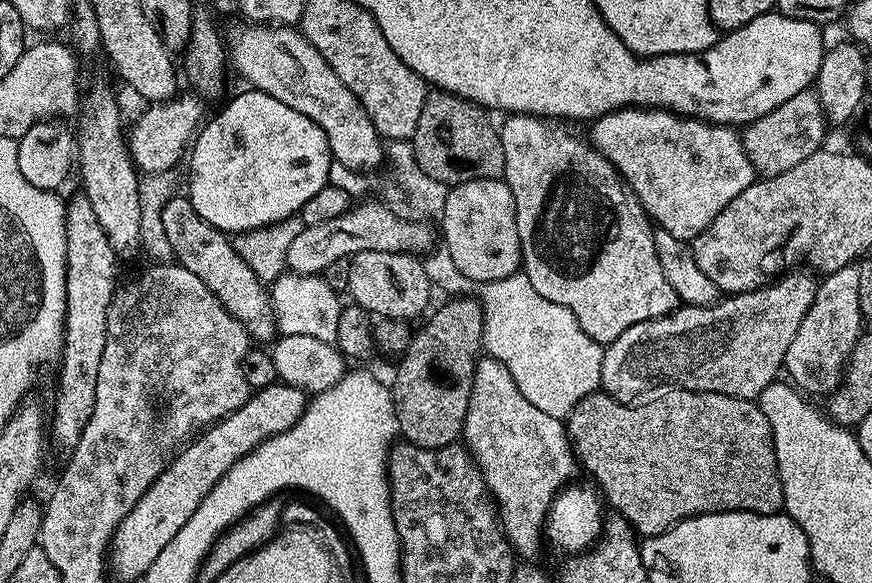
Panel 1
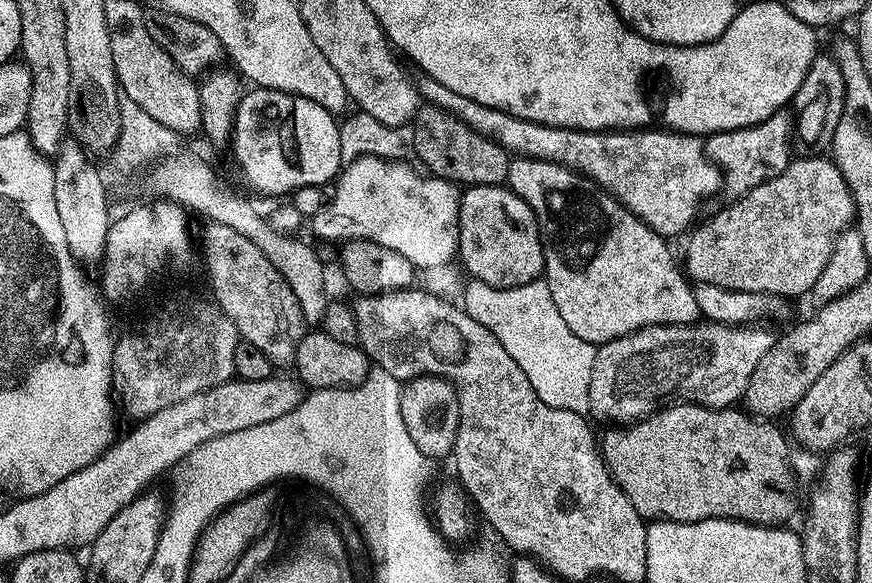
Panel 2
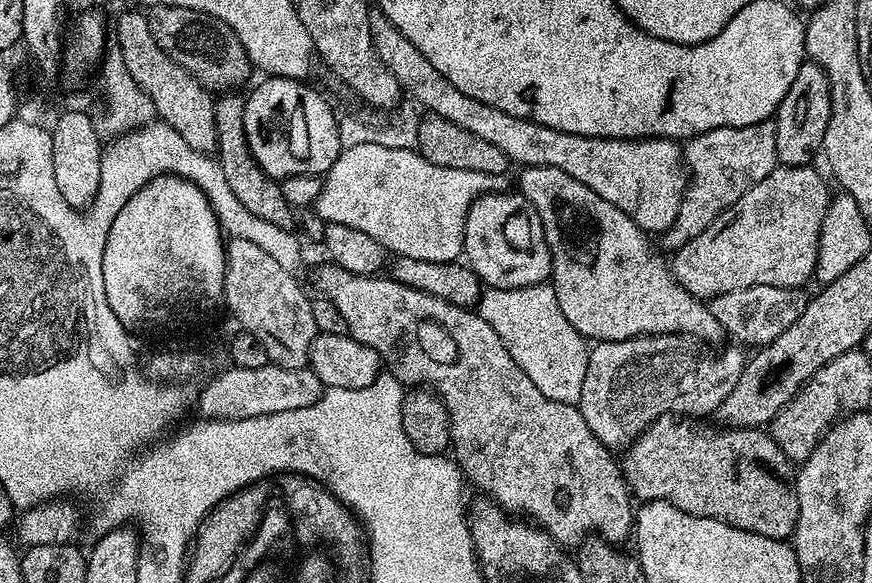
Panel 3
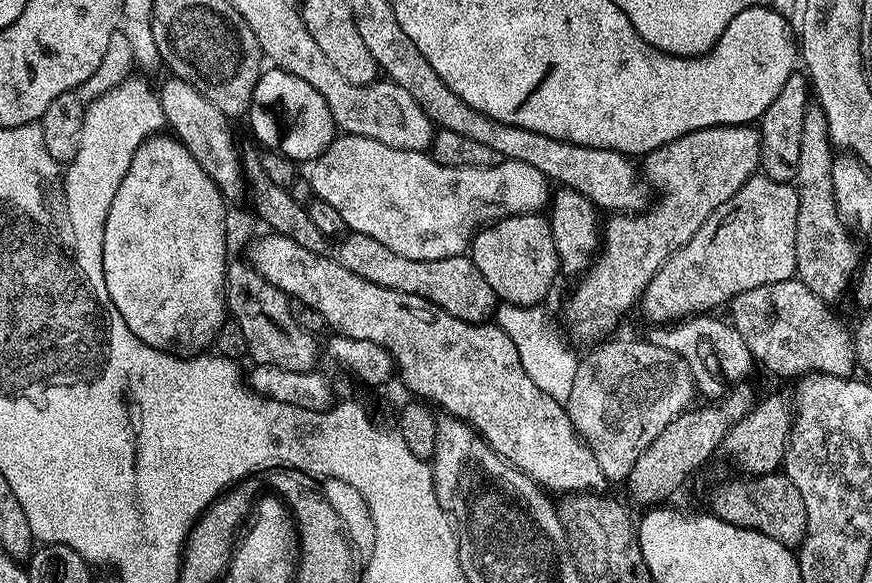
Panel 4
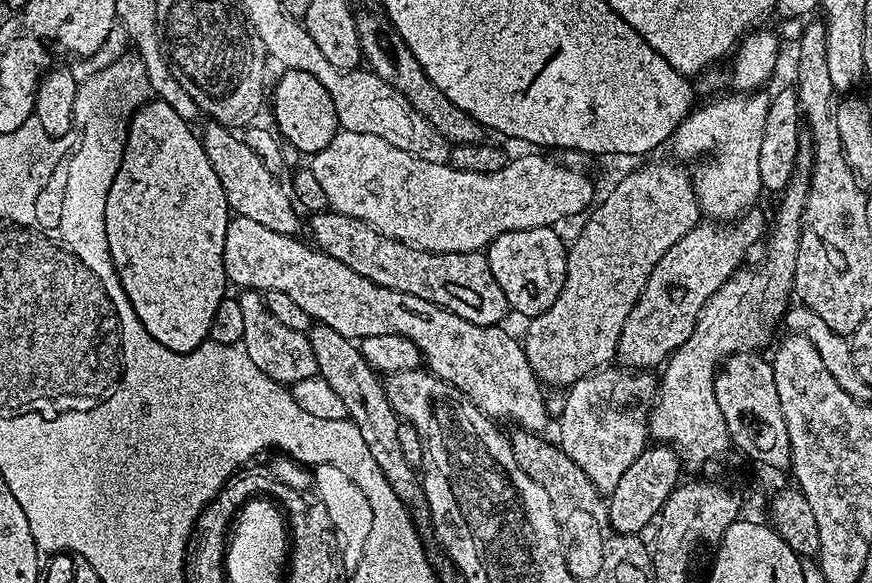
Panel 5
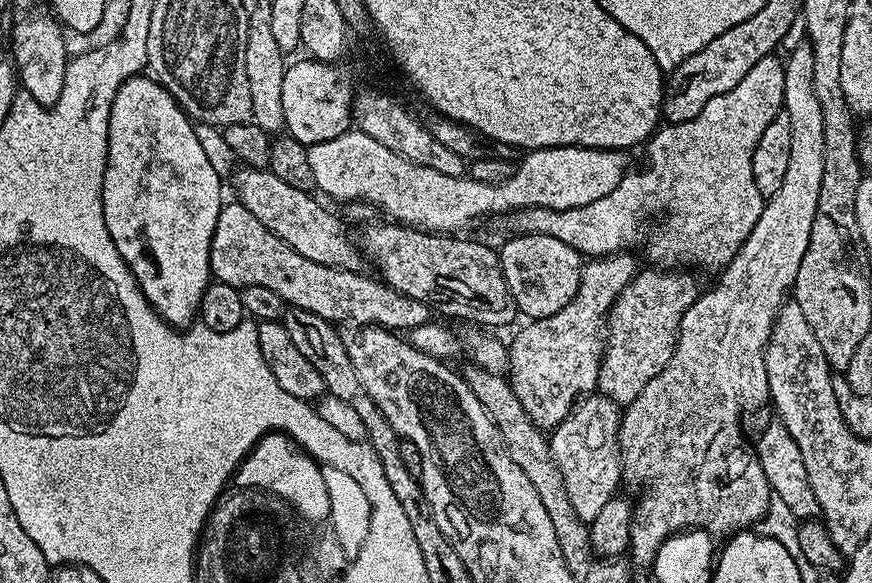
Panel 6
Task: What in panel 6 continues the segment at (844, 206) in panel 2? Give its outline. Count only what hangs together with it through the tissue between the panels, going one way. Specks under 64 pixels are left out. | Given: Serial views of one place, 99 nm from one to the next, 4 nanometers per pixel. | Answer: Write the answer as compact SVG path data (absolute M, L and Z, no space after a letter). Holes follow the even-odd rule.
M645 267L620 293L608 312L606 321L606 339L604 341L604 357L600 363L598 374L599 395L609 396L615 404L626 406L646 390L646 382L658 374L670 362L676 349L676 339L680 333L682 314L686 314L689 306L696 301L698 287L696 280L688 270L657 270L655 267Z

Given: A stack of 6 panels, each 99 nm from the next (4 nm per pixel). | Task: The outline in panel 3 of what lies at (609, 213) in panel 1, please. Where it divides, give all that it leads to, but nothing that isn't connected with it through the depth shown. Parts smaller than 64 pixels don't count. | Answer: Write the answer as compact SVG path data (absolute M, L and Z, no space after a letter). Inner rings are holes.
M534 166L521 171L519 195L534 206L542 222L546 246L552 255L550 283L558 298L558 307L566 314L566 322L578 334L592 342L602 340L632 340L635 336L686 336L693 341L705 340L716 344L725 339L724 327L714 318L707 303L687 292L672 277L667 259L656 256L649 233L642 231L635 222L626 218L618 206L610 206L606 198L594 194L590 186L582 186L578 178L554 170L554 166Z

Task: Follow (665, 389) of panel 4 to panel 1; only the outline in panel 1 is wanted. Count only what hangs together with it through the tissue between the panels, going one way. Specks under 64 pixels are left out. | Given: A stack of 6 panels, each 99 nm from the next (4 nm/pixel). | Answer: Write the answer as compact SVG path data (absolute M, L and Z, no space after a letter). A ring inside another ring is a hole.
M804 270L785 271L763 288L725 295L710 306L677 306L670 316L661 316L658 320L647 320L638 322L638 326L630 326L630 330L623 332L613 344L604 348L600 388L616 400L625 402L643 397L647 388L659 389L661 386L685 388L695 392L721 392L734 398L756 400L762 390L766 390L766 386L773 384L779 377L776 375L781 375L784 355L795 340L798 328L814 302L817 277L811 271L800 271Z

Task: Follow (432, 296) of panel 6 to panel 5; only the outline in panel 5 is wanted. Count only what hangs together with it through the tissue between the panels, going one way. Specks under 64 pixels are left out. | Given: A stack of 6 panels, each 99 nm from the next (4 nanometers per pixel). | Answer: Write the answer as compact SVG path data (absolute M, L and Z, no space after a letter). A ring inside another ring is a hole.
M335 210L317 212L311 217L311 243L330 258L342 262L342 266L350 266L354 274L362 274L362 278L370 278L378 286L386 286L390 290L398 290L402 294L414 294L414 298L422 298L431 304L445 308L450 314L458 314L458 318L466 318L466 322L474 322L478 326L499 325L510 309L506 302L506 294L502 294L502 286L498 286L498 278L490 274L490 262L483 251L479 252L427 252L421 248L411 248L400 240L382 234L377 228L370 227L358 218L350 218Z

